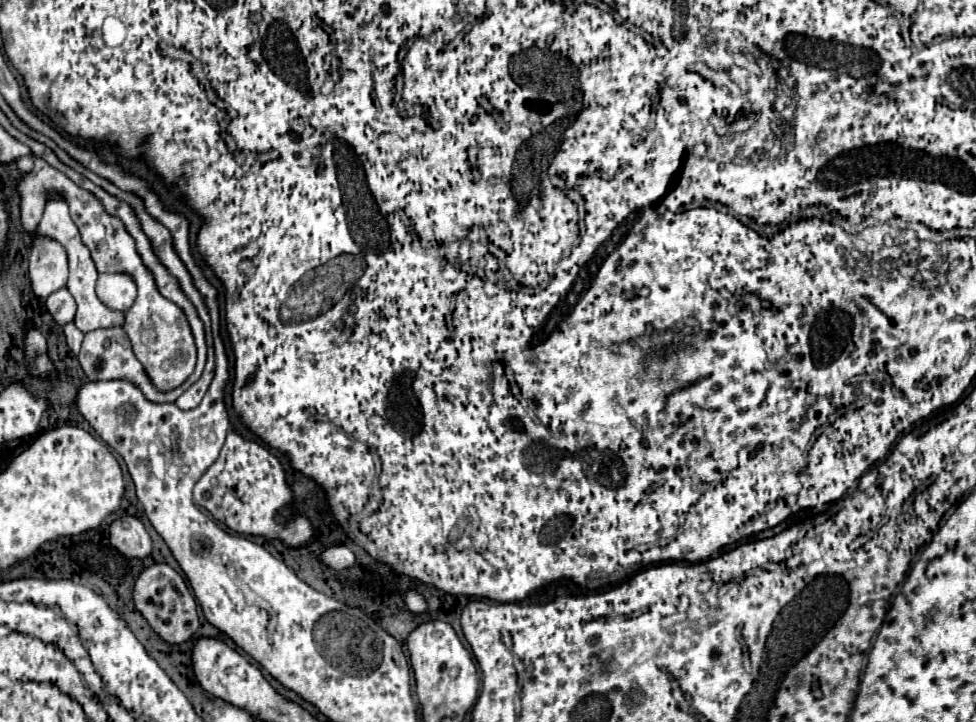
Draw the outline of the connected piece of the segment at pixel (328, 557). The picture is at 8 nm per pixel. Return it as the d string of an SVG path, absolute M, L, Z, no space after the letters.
M335 545L335 547L329 547L329 549L321 555L321 561L323 561L325 565L329 565L331 569L335 569L335 571L342 571L355 565L355 555L348 547Z

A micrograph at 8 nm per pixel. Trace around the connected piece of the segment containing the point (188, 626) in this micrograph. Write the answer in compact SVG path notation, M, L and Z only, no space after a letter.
M155 563L139 575L139 579L135 581L133 601L139 613L149 621L153 631L167 643L183 643L191 639L199 629L195 597L189 593L185 579L167 563Z

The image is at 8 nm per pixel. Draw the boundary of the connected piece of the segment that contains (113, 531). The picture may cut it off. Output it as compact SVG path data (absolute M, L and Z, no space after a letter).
M127 513L109 525L109 541L125 557L145 559L151 553L151 537L145 525Z

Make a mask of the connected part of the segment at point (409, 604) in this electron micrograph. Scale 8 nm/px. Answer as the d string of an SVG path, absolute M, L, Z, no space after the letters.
M409 589L405 593L403 601L405 601L405 607L407 607L407 611L411 615L421 615L421 613L427 611L427 599L419 591L415 591L415 589Z

